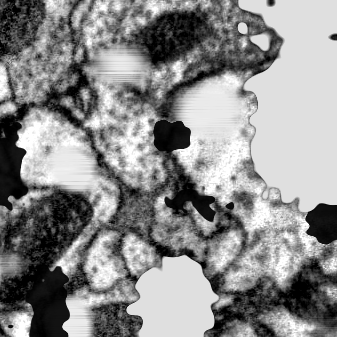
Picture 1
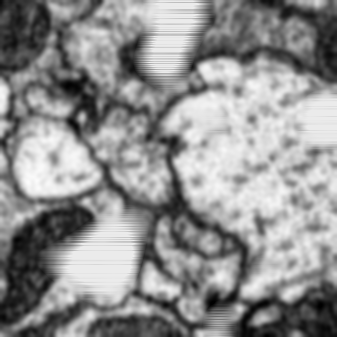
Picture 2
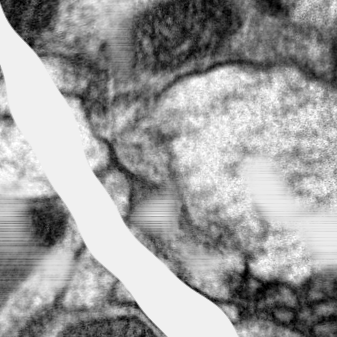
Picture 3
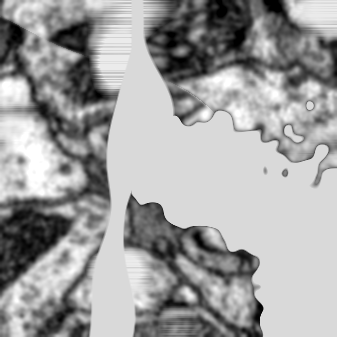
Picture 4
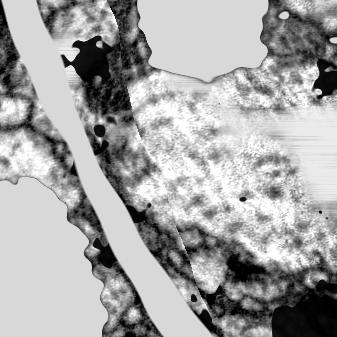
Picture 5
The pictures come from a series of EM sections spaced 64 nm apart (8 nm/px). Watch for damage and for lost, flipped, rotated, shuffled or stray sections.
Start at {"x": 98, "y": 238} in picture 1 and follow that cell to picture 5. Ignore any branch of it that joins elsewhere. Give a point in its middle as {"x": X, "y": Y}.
{"x": 107, "y": 294}

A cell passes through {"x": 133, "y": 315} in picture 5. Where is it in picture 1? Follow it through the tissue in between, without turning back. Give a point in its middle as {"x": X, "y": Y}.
{"x": 146, "y": 262}

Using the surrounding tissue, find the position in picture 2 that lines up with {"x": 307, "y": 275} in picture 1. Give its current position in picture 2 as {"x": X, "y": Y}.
{"x": 314, "y": 287}

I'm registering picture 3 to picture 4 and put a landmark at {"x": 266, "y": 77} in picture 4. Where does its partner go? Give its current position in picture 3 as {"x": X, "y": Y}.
{"x": 260, "y": 80}

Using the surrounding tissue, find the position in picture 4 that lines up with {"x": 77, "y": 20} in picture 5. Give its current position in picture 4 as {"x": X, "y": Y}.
{"x": 14, "y": 2}

